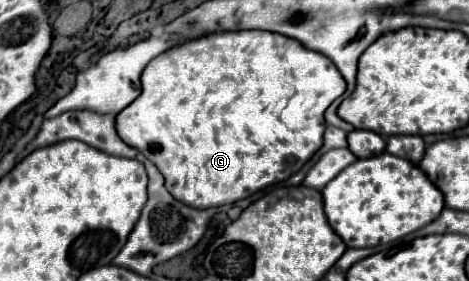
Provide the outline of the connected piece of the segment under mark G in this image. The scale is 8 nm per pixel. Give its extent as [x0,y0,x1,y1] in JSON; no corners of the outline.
[116,31,346,209]

